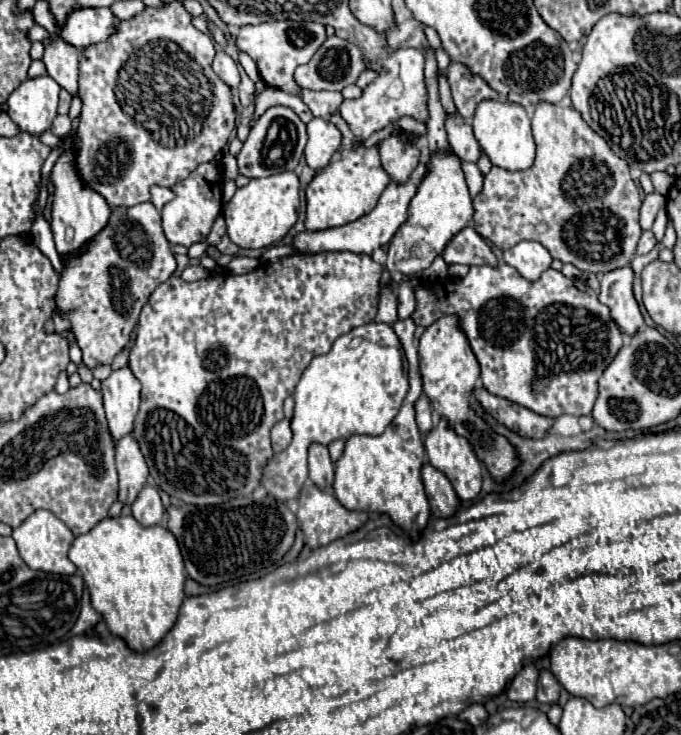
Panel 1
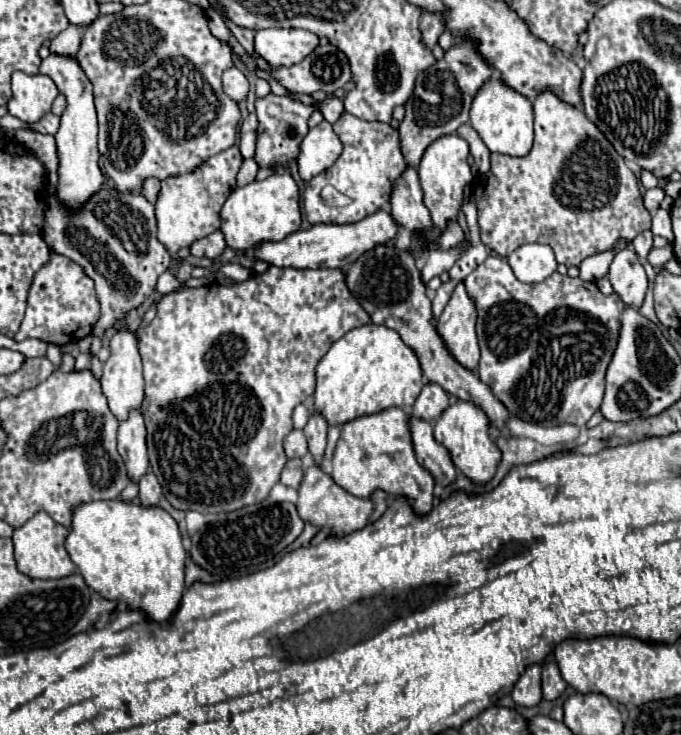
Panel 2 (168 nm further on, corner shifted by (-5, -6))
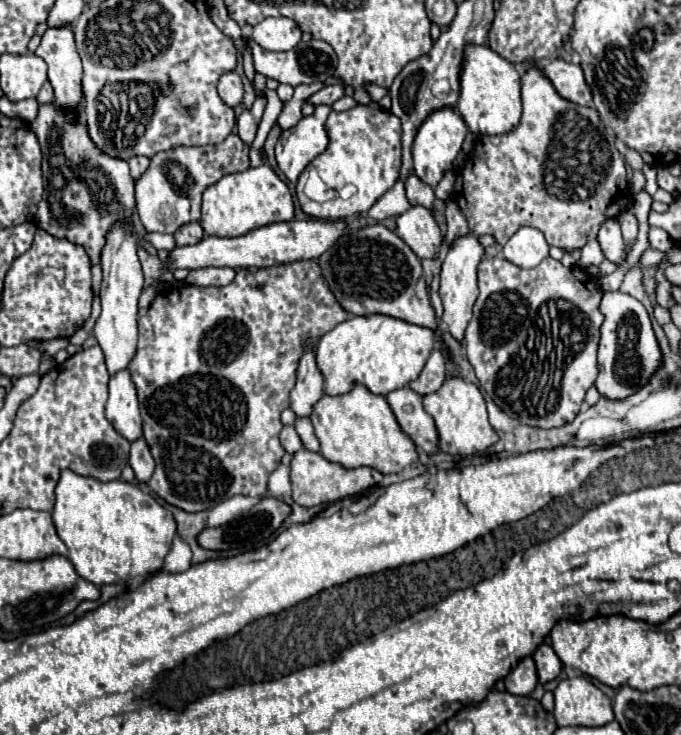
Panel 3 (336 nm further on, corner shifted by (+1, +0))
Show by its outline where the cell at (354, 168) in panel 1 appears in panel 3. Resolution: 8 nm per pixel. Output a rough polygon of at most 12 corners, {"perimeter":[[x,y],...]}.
{"perimeter":[[378,105],[330,113],[328,149],[310,167],[344,201],[312,201],[306,215],[366,213],[398,179],[400,119]]}

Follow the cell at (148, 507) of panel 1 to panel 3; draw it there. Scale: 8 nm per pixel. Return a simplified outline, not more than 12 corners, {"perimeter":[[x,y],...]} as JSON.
{"perimeter":[[144,439],[132,443],[128,463],[148,483],[154,459]]}

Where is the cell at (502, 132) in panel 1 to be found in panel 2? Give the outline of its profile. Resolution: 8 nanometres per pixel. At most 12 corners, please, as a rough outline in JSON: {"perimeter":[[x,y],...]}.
{"perimeter":[[488,79],[470,125],[492,153],[532,149],[532,103]]}

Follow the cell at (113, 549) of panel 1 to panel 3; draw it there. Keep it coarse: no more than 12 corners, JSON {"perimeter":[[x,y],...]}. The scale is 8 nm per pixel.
{"perimeter":[[68,469],[52,519],[98,587],[156,573],[174,515],[122,479]]}

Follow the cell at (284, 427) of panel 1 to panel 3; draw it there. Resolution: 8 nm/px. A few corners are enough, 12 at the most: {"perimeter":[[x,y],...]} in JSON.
{"perimeter":[[296,429],[280,431],[280,443],[290,455],[302,449]]}

